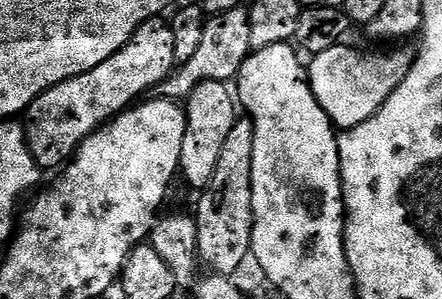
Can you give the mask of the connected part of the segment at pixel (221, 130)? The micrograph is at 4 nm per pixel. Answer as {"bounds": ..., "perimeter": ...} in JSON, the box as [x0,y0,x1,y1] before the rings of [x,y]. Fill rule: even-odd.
{"bounds":[179,82,238,190],"perimeter":[[[202,82],[186,101],[186,138],[182,138],[182,156],[179,175],[195,190],[207,188],[210,178],[214,178],[214,166],[222,154],[222,142],[226,134],[235,126],[238,119],[238,100],[233,89],[222,82]],[[237,112],[237,113],[236,113]]]}

